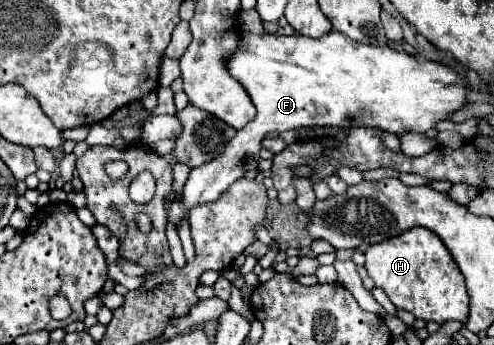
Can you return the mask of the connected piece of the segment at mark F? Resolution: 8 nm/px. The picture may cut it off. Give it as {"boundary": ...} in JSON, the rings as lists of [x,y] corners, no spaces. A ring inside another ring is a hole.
{"boundary":[[[242,31],[238,39],[236,51],[226,59],[226,67],[230,75],[240,81],[240,85],[246,89],[250,95],[252,103],[256,105],[258,113],[256,117],[236,133],[236,137],[226,145],[226,149],[212,159],[210,163],[202,167],[194,167],[186,179],[184,185],[184,197],[182,201],[174,201],[170,209],[172,221],[178,225],[180,219],[190,211],[190,207],[202,205],[202,203],[212,203],[216,201],[234,181],[244,177],[246,171],[258,167],[260,159],[260,141],[268,133],[282,133],[288,129],[302,129],[302,127],[378,127],[388,133],[426,133],[432,129],[438,121],[448,119],[448,113],[460,109],[466,105],[466,93],[470,91],[462,77],[452,71],[446,65],[426,61],[426,59],[416,59],[402,49],[392,49],[388,45],[376,47],[376,45],[364,45],[356,43],[354,39],[330,31],[318,39],[302,37],[302,35],[254,35],[250,31]]]}

